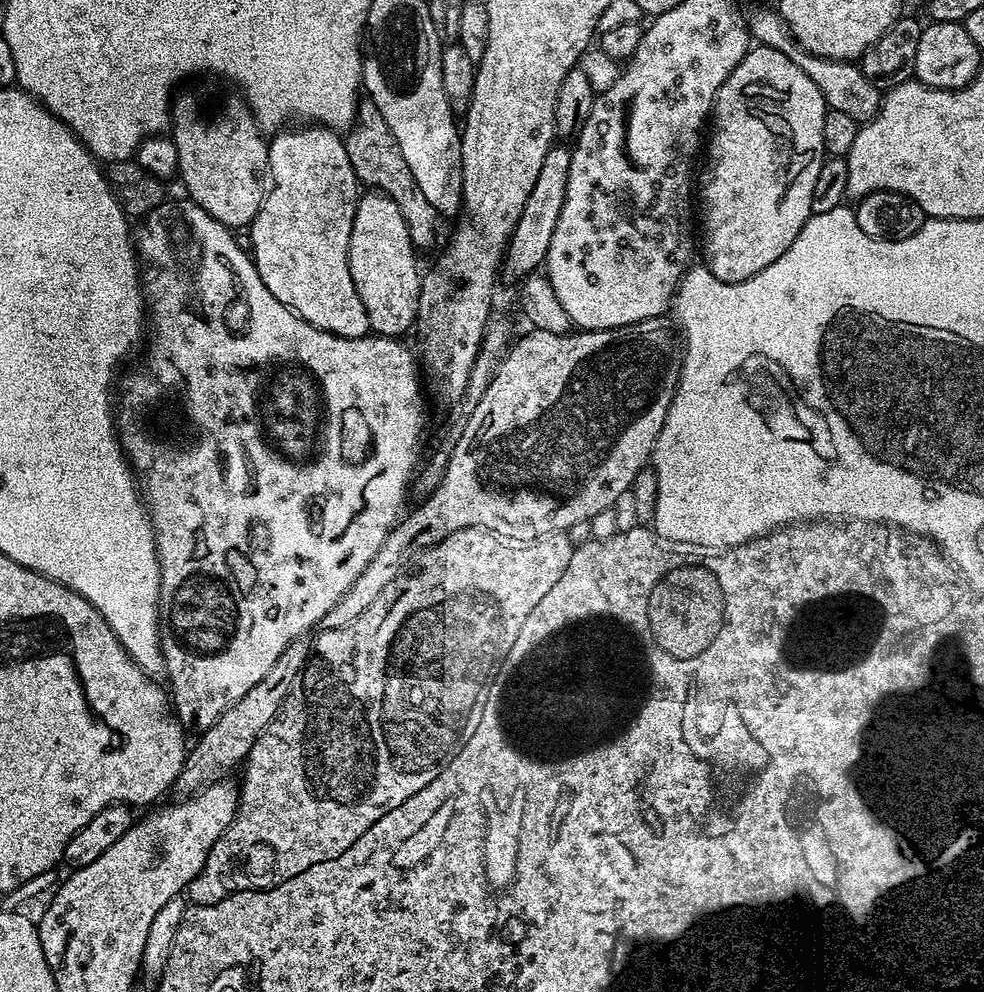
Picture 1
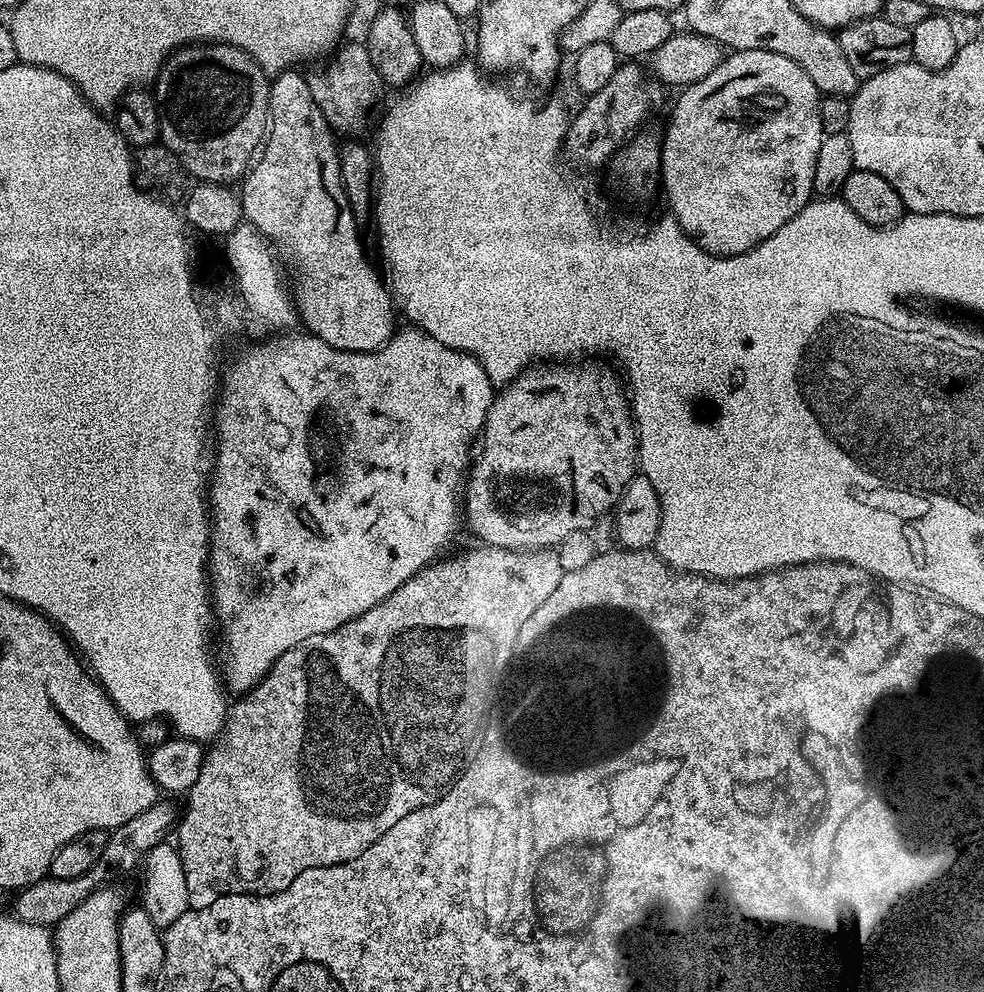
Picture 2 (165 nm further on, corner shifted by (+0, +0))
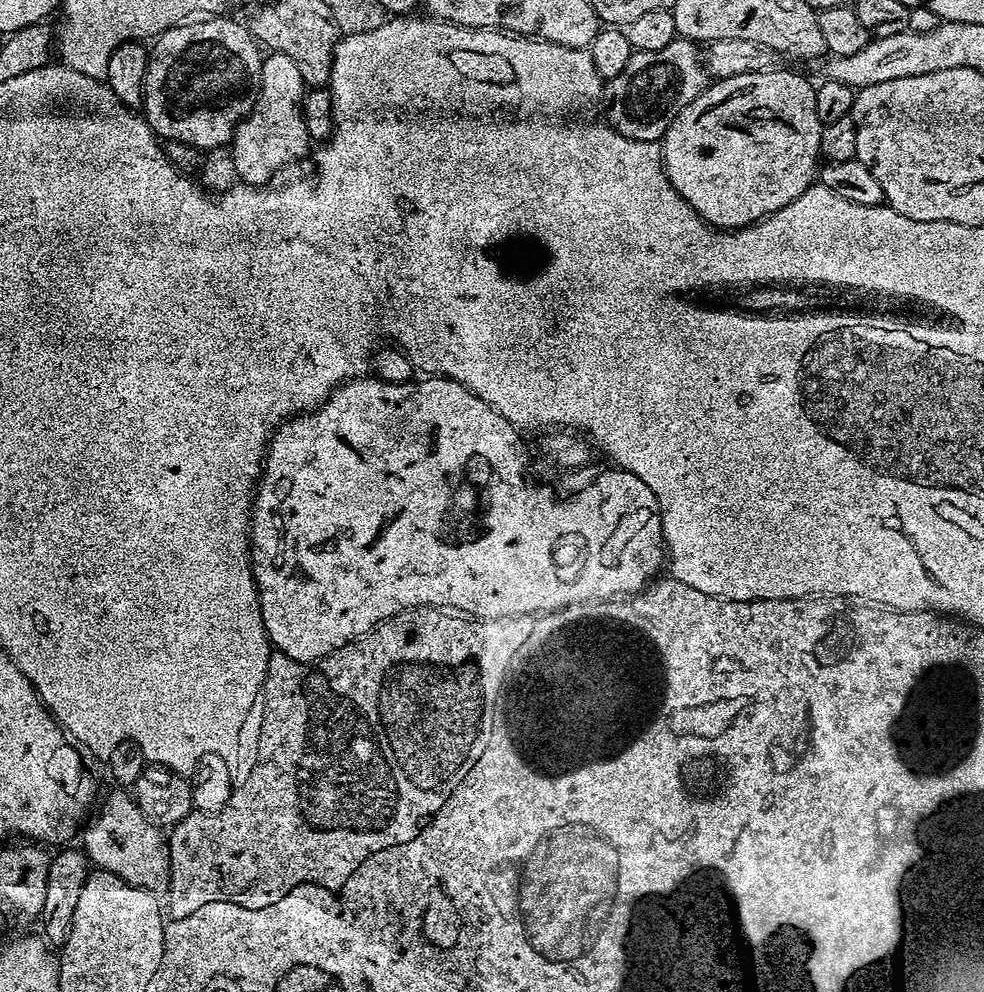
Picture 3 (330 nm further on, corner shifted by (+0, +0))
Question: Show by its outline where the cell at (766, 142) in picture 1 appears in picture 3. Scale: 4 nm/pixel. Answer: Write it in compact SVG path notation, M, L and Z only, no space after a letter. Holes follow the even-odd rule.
M780 67L712 80L690 106L678 110L660 144L664 173L670 178L670 186L713 228L735 230L765 220L770 214L782 210L782 206L790 206L790 202L812 187L817 179L816 160L821 159L822 125L818 110L814 110L816 90L813 81Z

